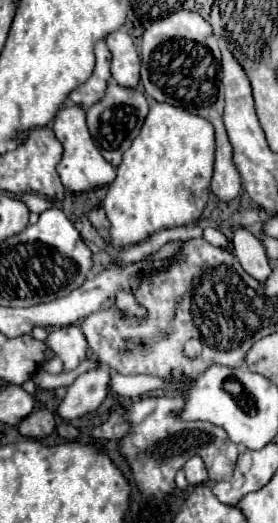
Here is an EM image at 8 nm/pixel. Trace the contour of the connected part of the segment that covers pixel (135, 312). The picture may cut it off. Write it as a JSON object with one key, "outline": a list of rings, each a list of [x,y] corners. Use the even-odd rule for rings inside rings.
{"outline":[[[118,293],[116,297],[116,305],[114,305],[120,313],[134,317],[134,319],[146,319],[146,309],[142,305],[138,305],[136,297],[132,293]]]}

